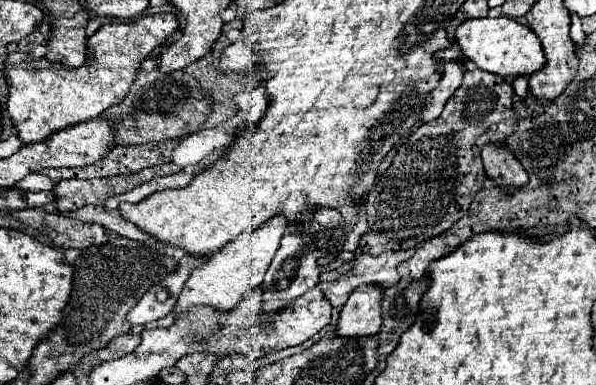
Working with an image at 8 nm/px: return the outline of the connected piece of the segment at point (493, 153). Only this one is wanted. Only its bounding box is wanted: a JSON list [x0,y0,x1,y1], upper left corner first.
[482,143,528,187]

